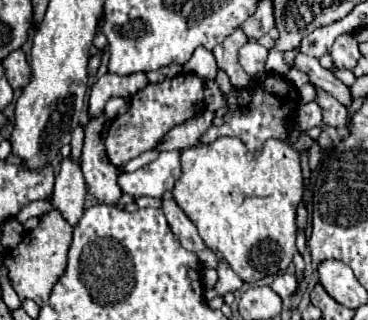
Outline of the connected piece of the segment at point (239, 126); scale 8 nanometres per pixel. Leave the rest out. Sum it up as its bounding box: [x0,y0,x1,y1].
[200,71,298,153]

